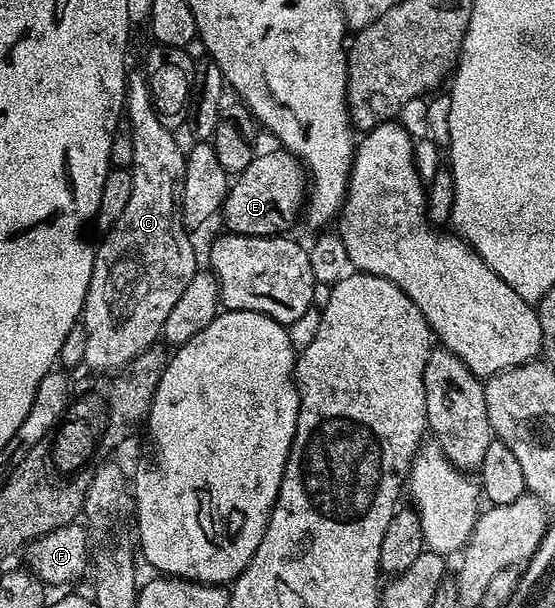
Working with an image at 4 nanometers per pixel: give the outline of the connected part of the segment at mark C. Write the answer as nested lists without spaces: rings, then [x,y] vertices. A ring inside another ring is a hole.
[[[141,68],[129,70],[126,79],[125,120],[129,121],[132,131],[132,196],[124,206],[120,219],[105,234],[102,242],[97,242],[94,250],[92,279],[88,283],[88,295],[82,308],[80,327],[86,333],[84,355],[85,368],[95,369],[98,375],[113,375],[125,369],[136,355],[143,353],[162,337],[162,328],[168,319],[168,311],[176,307],[176,299],[184,295],[184,287],[192,283],[192,275],[200,271],[198,257],[194,254],[191,234],[182,224],[182,188],[186,155],[183,146],[178,146],[175,134],[160,119],[154,110],[154,100],[150,98],[150,82]]]

